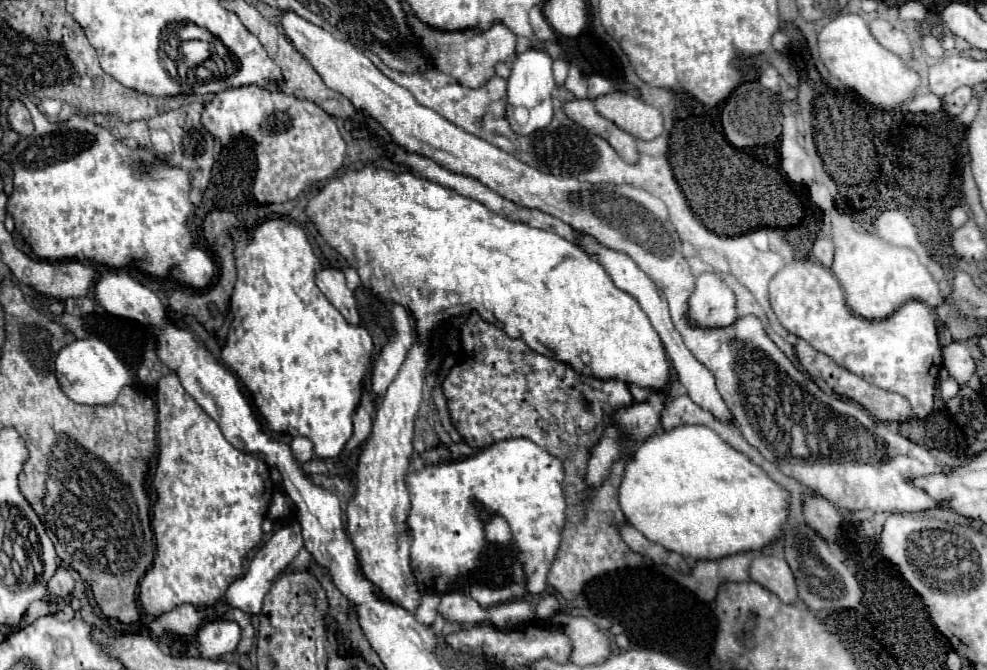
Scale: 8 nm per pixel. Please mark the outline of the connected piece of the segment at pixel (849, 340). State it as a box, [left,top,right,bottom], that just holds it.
[769,260,941,420]

